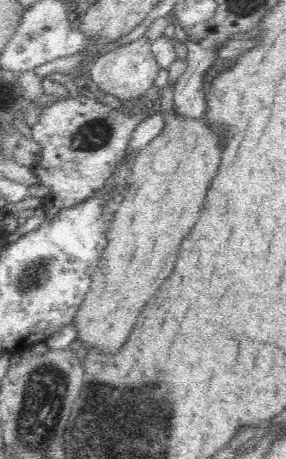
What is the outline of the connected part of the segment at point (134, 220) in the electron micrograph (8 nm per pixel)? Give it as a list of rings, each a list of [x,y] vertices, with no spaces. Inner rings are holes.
[[[168,83],[166,88],[162,88],[160,104],[164,118],[163,130],[148,146],[144,146],[138,152],[138,156],[132,162],[130,177],[133,183],[130,188],[126,188],[123,193],[124,201],[116,208],[114,221],[107,235],[107,245],[99,259],[99,266],[94,272],[86,298],[73,318],[78,338],[89,350],[98,348],[104,354],[114,354],[126,344],[130,330],[134,328],[134,322],[142,312],[144,304],[162,286],[162,280],[170,276],[174,262],[178,258],[178,246],[182,238],[186,238],[192,226],[196,224],[210,182],[214,180],[216,170],[220,166],[220,146],[216,146],[218,136],[212,134],[212,130],[202,120],[175,114],[174,89],[173,83]]]

